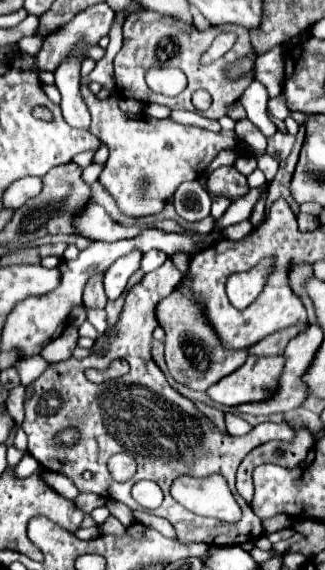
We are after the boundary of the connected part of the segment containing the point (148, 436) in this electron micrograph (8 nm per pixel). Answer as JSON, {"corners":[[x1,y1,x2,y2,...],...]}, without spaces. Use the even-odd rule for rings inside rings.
{"corners":[[170,260,158,270,144,274,144,278,128,290,124,308,118,316,118,322,112,328,112,334,100,336,88,358,68,358,62,362,52,362,46,366,40,378,32,382,32,394,24,400,24,432,28,436,28,452,44,466,44,470,68,476,80,490,80,494,92,492,106,500,118,500,124,502,130,510,136,508,130,496,132,484,138,480,154,480,164,490,164,502,160,508,154,510,154,514,166,518,174,526,182,542,206,542,208,546,244,544,258,538,258,534,262,536,262,524,258,516,250,512,250,506,236,494,236,470,244,456,256,446,270,440,290,442,294,440,296,432,290,432,290,426,286,422,264,422,254,426,254,430,246,436,230,436,222,432,218,434,218,428,214,428,212,422,188,398,184,398,168,384,162,370,154,364,150,356,150,340,152,330,158,326,154,308,162,298,166,298,176,288,180,278,182,274,174,268],[102,350,106,350,106,354,102,354],[112,358,128,360,130,372,122,378,106,380,102,384,92,384,84,376,84,370,88,366,102,366,108,364,108,360],[64,426,76,426,78,430,82,430,80,442,74,448,54,446,52,438],[116,452,126,452,134,456,138,462,136,476,124,484,112,480,106,468,108,458],[84,470,94,472,94,480,84,480],[214,472,226,476,230,490,236,494,236,500,242,508,242,520,236,524,218,522,218,518,202,518,198,514,192,514,184,506,176,504,170,496,170,484,178,476,188,474,206,477]]}

